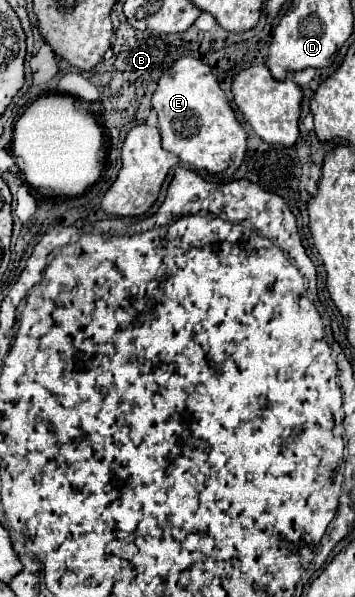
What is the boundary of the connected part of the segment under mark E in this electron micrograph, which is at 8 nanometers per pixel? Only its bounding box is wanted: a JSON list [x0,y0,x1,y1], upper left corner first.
[152,56,246,174]

